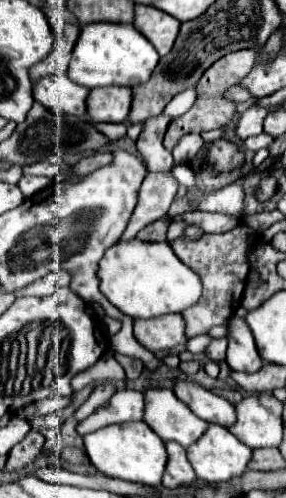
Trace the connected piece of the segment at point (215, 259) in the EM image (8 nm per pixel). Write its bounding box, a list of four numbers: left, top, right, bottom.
[169,226,255,338]

